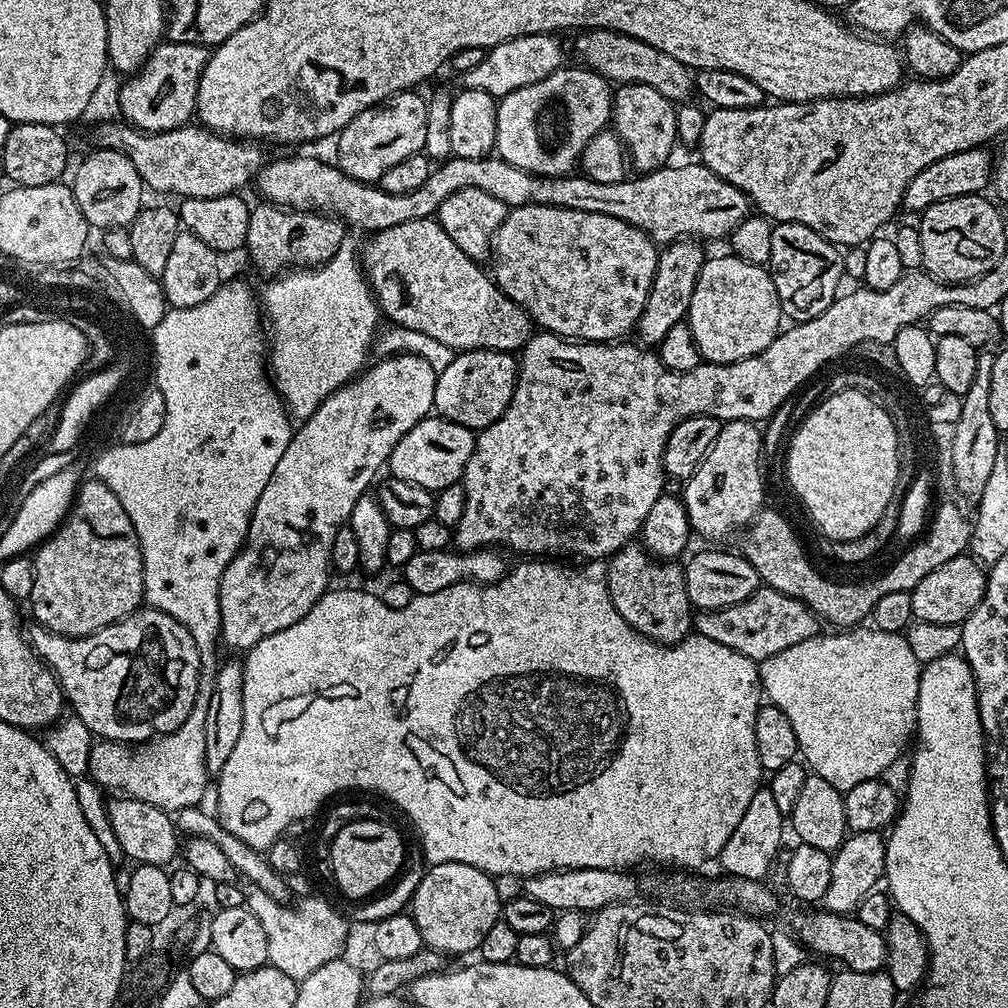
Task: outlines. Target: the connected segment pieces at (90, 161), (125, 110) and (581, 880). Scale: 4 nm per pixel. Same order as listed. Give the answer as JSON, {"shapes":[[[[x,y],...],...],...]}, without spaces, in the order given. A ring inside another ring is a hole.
{"shapes":[[[[96,148],[76,168],[76,173],[70,179],[70,187],[82,214],[87,218],[93,229],[105,230],[125,228],[131,225],[132,220],[145,207],[144,192],[146,186],[134,170],[134,162],[126,158],[124,152],[109,148]]],[[[157,44],[140,71],[131,73],[120,88],[120,112],[125,116],[121,117],[141,132],[165,132],[184,127],[195,117],[198,84],[209,55],[209,49],[203,44]]],[[[562,868],[558,872],[543,872],[523,881],[523,895],[532,896],[534,902],[542,902],[557,913],[588,912],[595,914],[608,904],[630,904],[640,892],[639,880],[628,870],[614,868]]]]}

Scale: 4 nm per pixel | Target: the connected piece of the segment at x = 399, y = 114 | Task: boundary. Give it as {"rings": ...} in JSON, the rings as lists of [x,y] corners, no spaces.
{"rings":[[[409,90],[389,96],[382,106],[367,108],[338,133],[334,160],[341,172],[364,184],[371,184],[379,182],[382,174],[386,174],[390,166],[402,162],[402,158],[424,152],[428,101],[418,93]]]}

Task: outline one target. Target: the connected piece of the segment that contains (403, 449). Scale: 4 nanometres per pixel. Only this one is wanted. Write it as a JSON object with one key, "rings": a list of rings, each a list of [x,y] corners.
{"rings":[[[429,414],[401,438],[398,446],[394,446],[388,456],[387,471],[392,471],[389,472],[391,479],[414,482],[414,486],[438,493],[446,486],[461,483],[466,464],[476,449],[476,438],[477,433],[473,429]]]}

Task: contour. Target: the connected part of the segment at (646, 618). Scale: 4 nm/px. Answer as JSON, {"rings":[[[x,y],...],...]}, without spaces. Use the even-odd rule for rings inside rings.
{"rings":[[[633,542],[618,549],[607,561],[607,565],[608,593],[614,602],[614,610],[618,610],[618,614],[622,614],[622,618],[626,618],[626,622],[634,630],[638,630],[657,644],[676,644],[693,631],[694,609],[686,590],[684,569],[679,563],[665,562],[653,556],[639,543]]]}

